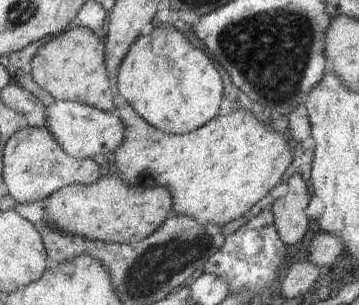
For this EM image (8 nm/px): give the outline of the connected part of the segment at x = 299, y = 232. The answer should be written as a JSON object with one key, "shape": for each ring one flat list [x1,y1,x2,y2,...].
{"shape":[[294,173,287,184,287,195,274,201,269,208,274,215,275,228,280,239,290,248,299,245,306,231,313,227,306,215,306,207,310,206,312,197,300,173]]}

